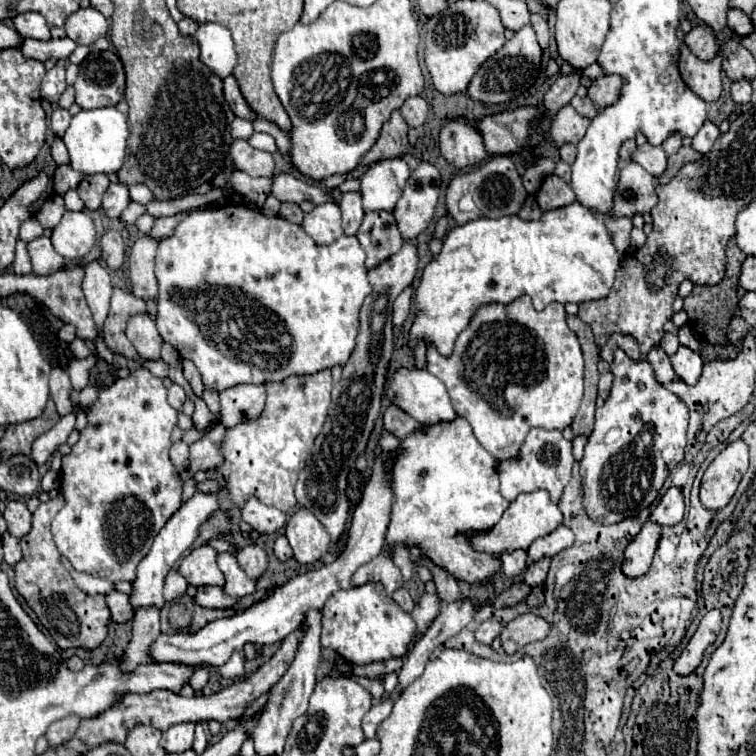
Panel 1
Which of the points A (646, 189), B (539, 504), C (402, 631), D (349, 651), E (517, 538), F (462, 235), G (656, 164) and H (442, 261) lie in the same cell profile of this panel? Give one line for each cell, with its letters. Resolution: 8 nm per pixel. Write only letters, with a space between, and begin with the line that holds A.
A
B E
C D
F H
G

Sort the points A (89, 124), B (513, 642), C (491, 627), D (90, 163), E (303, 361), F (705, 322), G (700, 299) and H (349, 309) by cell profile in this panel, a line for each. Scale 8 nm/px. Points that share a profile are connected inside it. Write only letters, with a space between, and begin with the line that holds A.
A D
B
C
E H
F G

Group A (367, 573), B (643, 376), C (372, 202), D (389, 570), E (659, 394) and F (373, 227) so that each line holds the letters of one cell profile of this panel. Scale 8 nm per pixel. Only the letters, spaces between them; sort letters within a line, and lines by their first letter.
A D
B E
C
F

